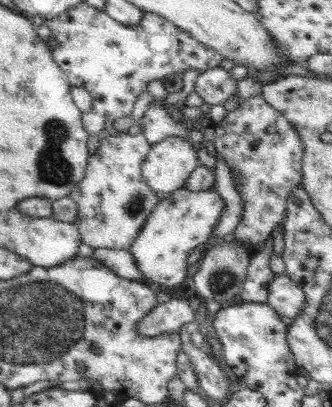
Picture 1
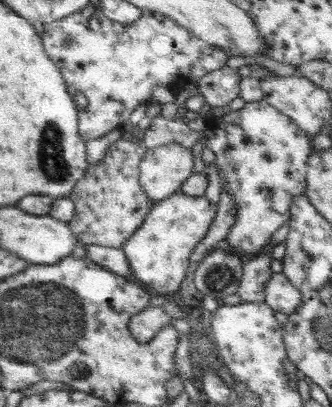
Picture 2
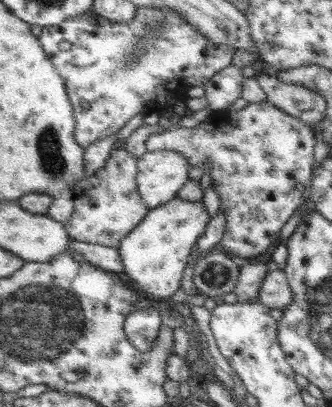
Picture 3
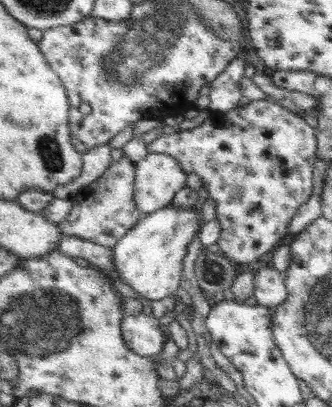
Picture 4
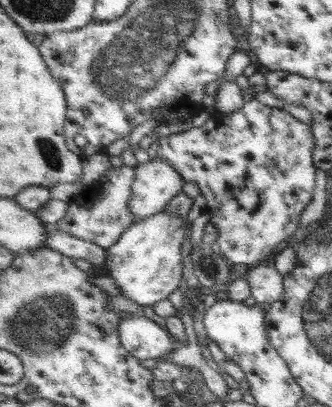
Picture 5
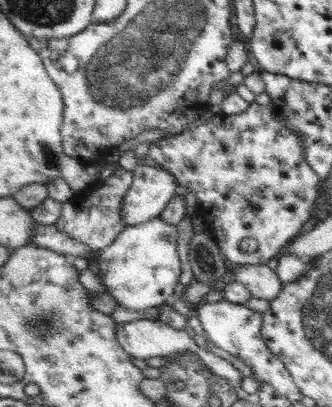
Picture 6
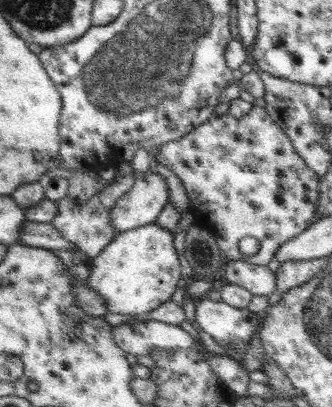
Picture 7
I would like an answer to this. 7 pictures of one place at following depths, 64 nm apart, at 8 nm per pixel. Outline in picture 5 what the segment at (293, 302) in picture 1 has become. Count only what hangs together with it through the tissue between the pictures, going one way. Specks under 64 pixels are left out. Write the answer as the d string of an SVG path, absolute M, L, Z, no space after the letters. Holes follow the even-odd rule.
M267 264L251 266L245 278L259 304L275 304L285 298L285 278L277 272L277 268L269 268Z

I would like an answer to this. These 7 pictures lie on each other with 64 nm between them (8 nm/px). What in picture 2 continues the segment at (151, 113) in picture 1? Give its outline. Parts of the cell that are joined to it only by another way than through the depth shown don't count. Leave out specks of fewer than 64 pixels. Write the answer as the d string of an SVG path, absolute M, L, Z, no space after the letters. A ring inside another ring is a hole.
M263 98L257 102L247 102L245 108L231 112L227 120L219 120L203 132L191 130L181 118L167 120L157 116L145 134L145 146L147 150L159 150L161 146L179 144L193 150L193 146L203 138L209 140L207 148L217 156L215 166L219 168L219 176L239 210L237 222L227 234L227 242L245 258L259 256L271 246L271 238L277 228L291 222L291 206L295 206L295 200L309 192L307 166L311 164L311 138L293 118Z

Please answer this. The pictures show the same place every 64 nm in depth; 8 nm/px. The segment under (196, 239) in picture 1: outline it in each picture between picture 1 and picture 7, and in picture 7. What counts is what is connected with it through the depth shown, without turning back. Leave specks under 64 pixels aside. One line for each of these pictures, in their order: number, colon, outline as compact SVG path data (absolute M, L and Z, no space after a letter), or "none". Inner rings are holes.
2: M177 192L175 196L155 204L155 210L143 222L143 228L123 246L127 258L131 262L131 270L135 272L135 282L149 288L157 296L175 298L181 282L185 282L191 254L195 246L205 238L209 224L215 220L217 206L213 206L205 196L185 196L185 192Z
3: M175 198L169 204L151 210L143 224L139 224L131 234L127 234L127 238L119 246L127 268L123 278L129 280L137 290L147 294L149 298L165 300L173 296L181 288L191 248L205 232L209 220L211 216L205 210L203 202L187 202L181 198Z
4: M173 204L165 210L149 214L113 248L115 262L119 266L115 276L147 300L163 300L167 296L175 296L175 290L181 288L183 280L181 276L187 244L191 244L191 240L199 234L199 228L203 226L201 220L201 212L195 212L195 208L175 208Z
5: M161 212L153 218L135 222L119 242L109 248L109 258L105 264L105 274L115 280L123 296L137 302L141 308L151 308L153 304L169 298L183 280L183 242L187 238L187 226L183 216L169 216Z
6: M163 218L139 226L127 226L127 230L113 242L113 246L103 250L97 260L99 278L103 286L107 286L107 294L113 296L123 308L135 312L169 304L181 278L177 236L177 226Z
7: M161 224L121 232L99 258L93 258L89 288L103 296L111 314L149 314L161 304L171 302L181 280L179 256L173 244L173 232Z

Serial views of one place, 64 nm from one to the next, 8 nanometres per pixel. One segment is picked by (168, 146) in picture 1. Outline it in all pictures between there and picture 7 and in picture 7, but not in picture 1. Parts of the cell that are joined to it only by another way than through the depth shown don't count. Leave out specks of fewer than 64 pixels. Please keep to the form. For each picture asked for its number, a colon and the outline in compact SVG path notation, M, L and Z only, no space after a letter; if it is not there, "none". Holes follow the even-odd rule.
2: M179 144L161 146L159 150L149 150L141 166L141 184L151 196L153 204L159 204L185 186L193 176L195 156L193 150L187 150Z
3: M147 152L139 160L139 192L147 208L157 210L175 200L183 186L187 186L189 172L191 160L179 152Z
4: M149 154L137 164L137 174L135 200L139 200L139 210L145 218L169 208L175 202L175 196L187 184L183 164L169 154Z
5: M151 158L149 164L139 164L133 188L135 194L131 196L135 220L141 222L167 212L167 206L181 194L183 186L183 176L165 158Z
6: M139 164L135 170L135 186L131 186L127 206L123 208L127 226L139 226L161 218L169 202L177 198L177 188L181 188L179 180L165 168Z
7: M151 170L147 174L135 172L135 176L133 190L125 198L119 198L115 212L111 214L119 234L155 224L169 206L169 186L163 176L153 174Z

